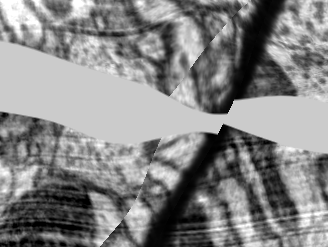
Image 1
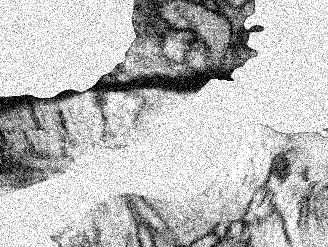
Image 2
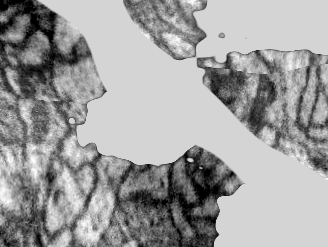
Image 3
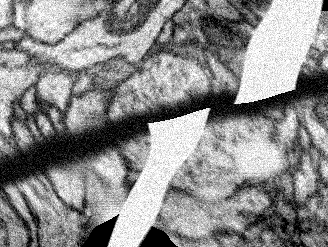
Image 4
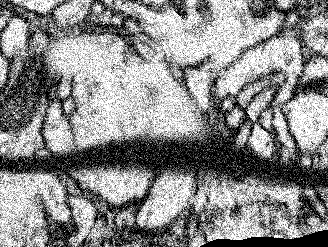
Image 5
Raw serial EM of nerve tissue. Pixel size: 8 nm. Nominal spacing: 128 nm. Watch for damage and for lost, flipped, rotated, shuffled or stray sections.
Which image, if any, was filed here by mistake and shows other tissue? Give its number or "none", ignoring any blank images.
1

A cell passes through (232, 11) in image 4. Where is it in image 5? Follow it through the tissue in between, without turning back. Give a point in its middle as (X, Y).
(82, 0)

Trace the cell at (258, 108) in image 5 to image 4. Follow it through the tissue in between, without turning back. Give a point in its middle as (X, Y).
(55, 89)

